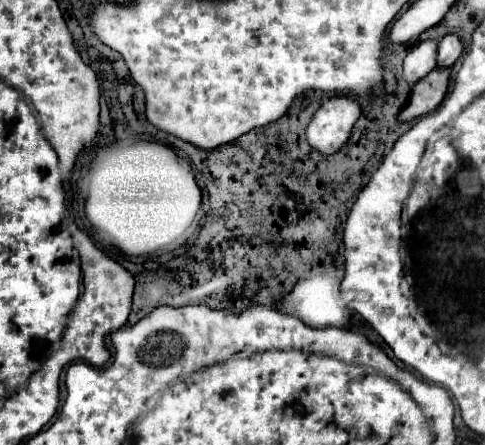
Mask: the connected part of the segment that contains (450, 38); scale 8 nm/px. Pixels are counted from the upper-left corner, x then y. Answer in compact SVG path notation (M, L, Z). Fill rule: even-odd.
M446 35L438 43L438 67L452 67L462 55L464 45L458 35Z

